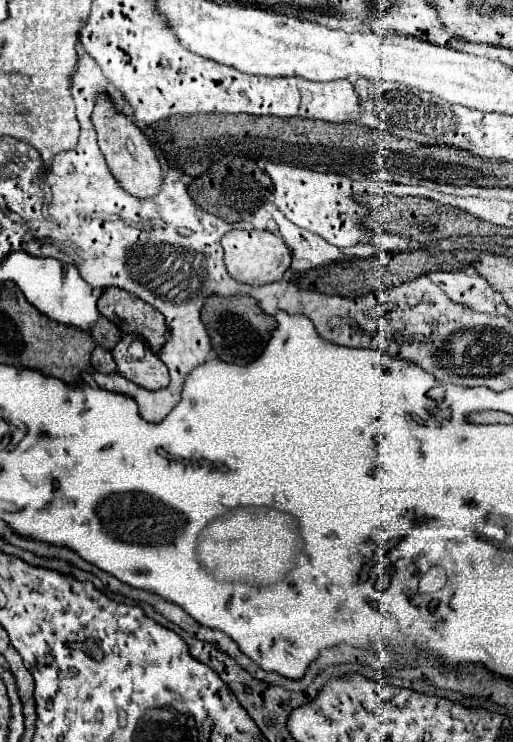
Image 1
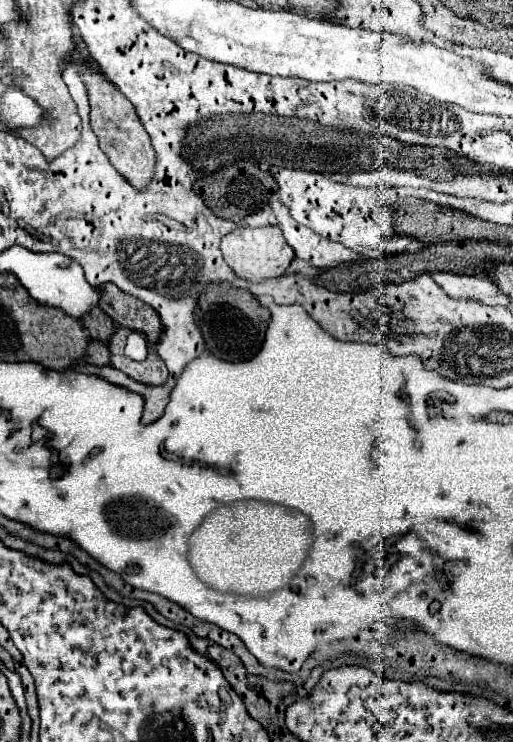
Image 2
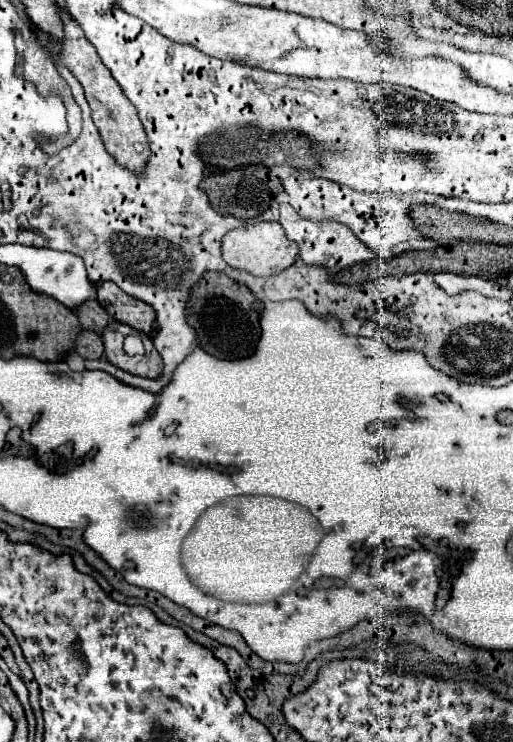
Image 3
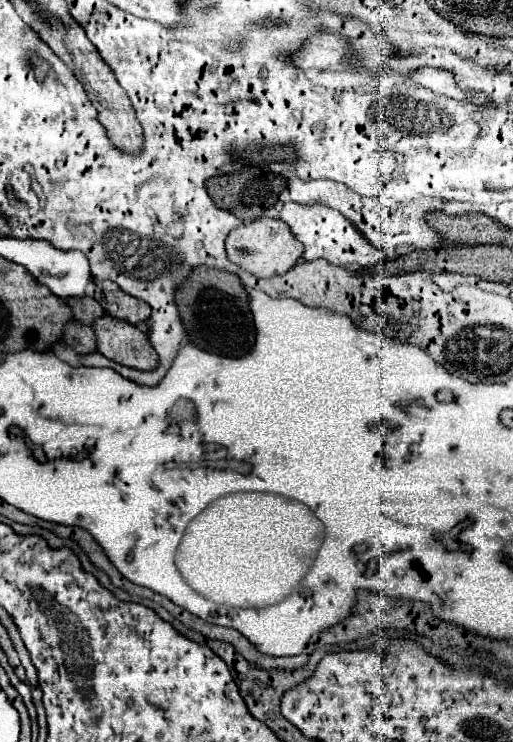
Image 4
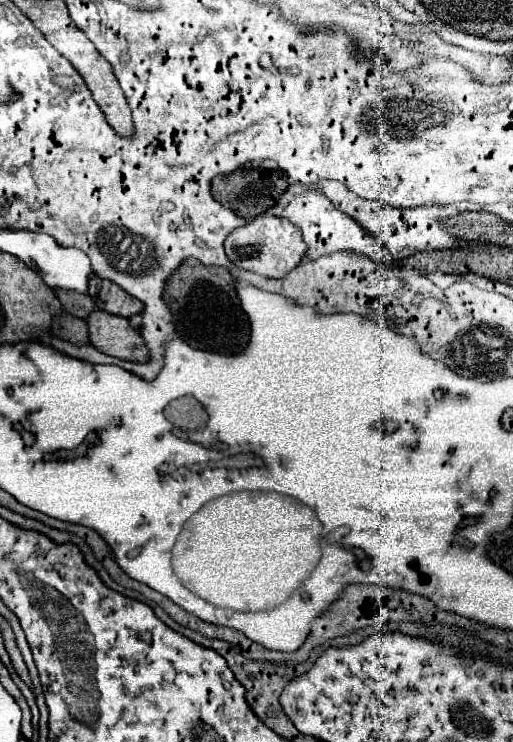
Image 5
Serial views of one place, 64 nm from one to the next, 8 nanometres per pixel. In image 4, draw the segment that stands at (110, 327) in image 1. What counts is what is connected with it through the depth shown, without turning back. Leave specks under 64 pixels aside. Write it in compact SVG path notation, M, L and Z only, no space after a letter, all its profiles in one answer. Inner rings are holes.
M84 296L84 298L66 298L66 304L68 308L74 312L74 318L82 324L88 324L92 326L92 322L100 316L104 316L104 310L102 306L90 298L90 296Z

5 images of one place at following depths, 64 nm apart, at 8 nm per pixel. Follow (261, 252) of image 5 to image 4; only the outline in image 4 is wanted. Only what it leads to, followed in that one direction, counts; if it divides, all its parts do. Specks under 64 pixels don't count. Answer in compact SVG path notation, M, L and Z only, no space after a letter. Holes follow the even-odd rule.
M258 218L250 224L234 228L226 238L228 260L258 278L286 274L302 258L302 252L304 248L302 244L298 244L298 238L290 232L290 226L284 220L276 218Z

